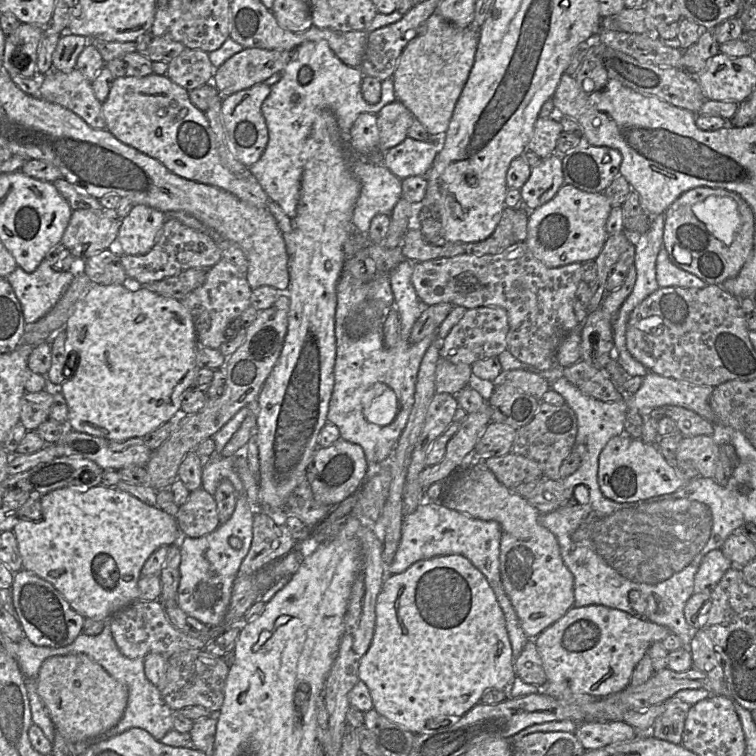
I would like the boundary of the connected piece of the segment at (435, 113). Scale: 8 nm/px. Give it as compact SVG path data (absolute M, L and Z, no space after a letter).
M434 13L398 58L392 76L396 100L422 123L431 136L443 135L448 129L455 105L474 65L478 42L478 31L460 28Z

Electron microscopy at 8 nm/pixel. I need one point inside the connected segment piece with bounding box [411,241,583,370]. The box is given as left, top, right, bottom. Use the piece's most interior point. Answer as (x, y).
(538, 299)

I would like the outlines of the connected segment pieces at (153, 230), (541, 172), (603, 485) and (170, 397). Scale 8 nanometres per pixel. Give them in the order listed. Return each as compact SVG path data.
M135 205L127 216L120 220L115 249L119 254L142 255L148 253L157 243L166 221L164 212L147 205Z
M555 152L542 159L537 166L532 168L530 177L520 189L522 204L527 210L532 211L551 200L565 183L561 155L563 154Z
M627 433L612 437L599 456L599 488L606 498L618 503L671 494L687 482L677 476L675 466L664 458L656 444L645 443Z
M91 284L76 302L63 330L66 334L68 353L70 351L75 354L75 357L72 356L72 358L68 359L68 361L71 361L71 369L68 371L70 376L58 388L68 405L68 429L122 442L130 438L144 437L167 421L176 419L181 414L181 395L187 388L194 386L194 380L200 368L196 365L196 352L199 344L197 343L193 321L189 311L180 301L158 295L142 287L142 285Z

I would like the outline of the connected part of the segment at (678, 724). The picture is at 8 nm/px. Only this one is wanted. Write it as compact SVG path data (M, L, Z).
M672 697L664 703L666 703L666 708L664 712L656 719L651 731L639 734L651 734L655 738L679 745L682 743L684 723L690 705L678 700L675 697Z

